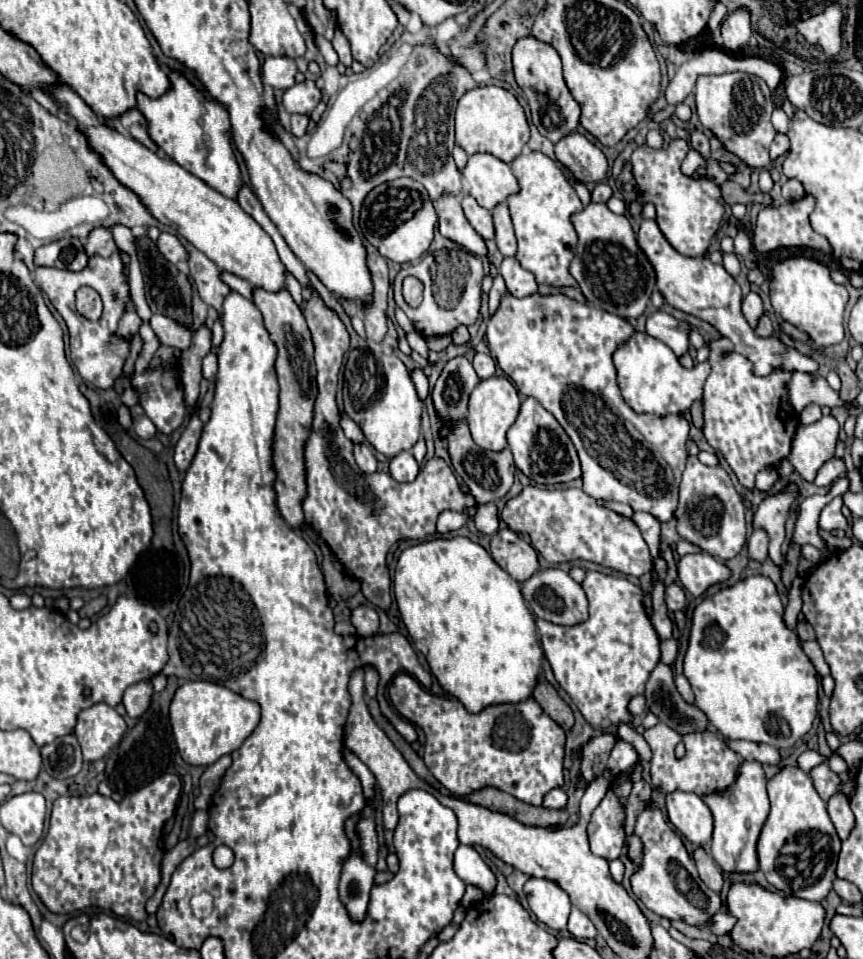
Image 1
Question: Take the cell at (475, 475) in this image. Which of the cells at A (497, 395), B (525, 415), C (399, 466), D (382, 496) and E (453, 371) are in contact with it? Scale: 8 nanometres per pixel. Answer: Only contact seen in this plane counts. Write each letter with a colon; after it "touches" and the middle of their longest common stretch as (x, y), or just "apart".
A: touches (475, 441)
B: touches (512, 457)
C: apart
D: touches (456, 475)
E: touches (448, 425)

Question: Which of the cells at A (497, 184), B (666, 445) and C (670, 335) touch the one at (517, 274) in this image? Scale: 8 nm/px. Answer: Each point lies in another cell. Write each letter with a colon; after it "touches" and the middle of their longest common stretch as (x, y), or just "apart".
A: apart
B: touches (522, 296)
C: apart

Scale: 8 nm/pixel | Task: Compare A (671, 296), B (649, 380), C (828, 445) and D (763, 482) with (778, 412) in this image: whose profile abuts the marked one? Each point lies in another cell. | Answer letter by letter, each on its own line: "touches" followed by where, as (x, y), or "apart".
A: touches (751, 361)
B: touches (706, 378)
C: touches (792, 442)
D: touches (761, 471)

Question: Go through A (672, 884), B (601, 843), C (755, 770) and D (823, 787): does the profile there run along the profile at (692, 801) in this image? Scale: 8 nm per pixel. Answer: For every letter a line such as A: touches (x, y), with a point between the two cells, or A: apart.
A: touches (673, 827)
B: apart
C: touches (712, 816)
D: apart

